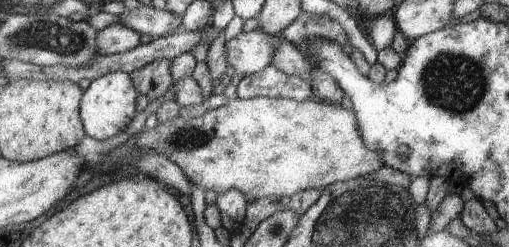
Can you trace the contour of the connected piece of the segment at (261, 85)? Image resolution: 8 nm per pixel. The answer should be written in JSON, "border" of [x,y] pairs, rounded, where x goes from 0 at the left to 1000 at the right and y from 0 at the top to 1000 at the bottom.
{"border":[[[534,263],[507,300],[481,304],[466,348],[466,385],[477,405],[517,393],[566,397],[587,413],[615,393],[605,320],[562,304],[550,275]]]}

